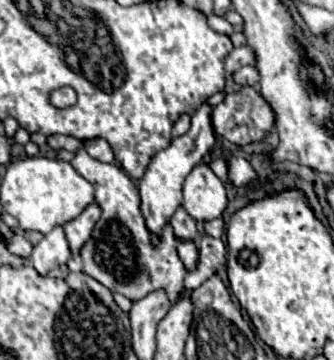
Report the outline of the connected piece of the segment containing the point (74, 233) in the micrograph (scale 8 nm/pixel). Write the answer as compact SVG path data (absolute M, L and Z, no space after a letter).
M96 203L88 205L76 219L64 225L64 233L72 253L80 253L80 247L90 239L96 221L100 219L100 207Z

